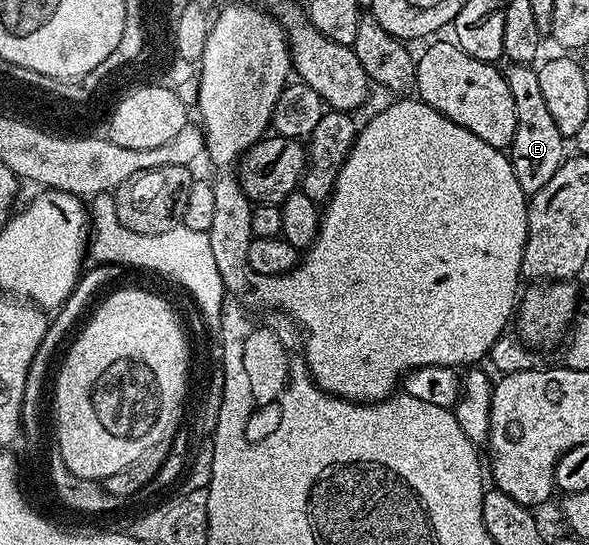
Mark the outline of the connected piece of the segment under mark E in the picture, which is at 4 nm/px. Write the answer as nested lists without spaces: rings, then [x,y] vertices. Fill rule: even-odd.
[[[509,64],[506,69],[510,95],[514,95],[514,107],[518,111],[518,127],[510,146],[512,170],[525,195],[537,193],[554,176],[554,171],[566,159],[564,138],[554,124],[554,118],[546,108],[542,87],[538,84],[538,72],[531,64]],[[533,68],[533,69],[532,69]]]

